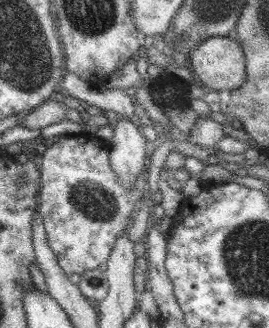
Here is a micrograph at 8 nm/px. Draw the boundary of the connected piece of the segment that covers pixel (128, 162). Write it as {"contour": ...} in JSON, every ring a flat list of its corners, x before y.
{"contour":[[127,118,118,122,108,144,111,146,109,159,112,170,123,182,123,186,129,188,138,179,138,175,144,172,147,139,136,120]]}

